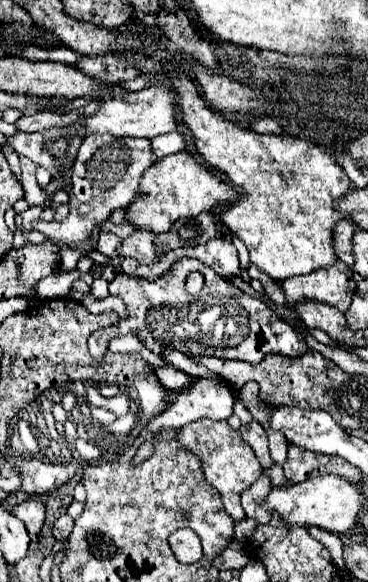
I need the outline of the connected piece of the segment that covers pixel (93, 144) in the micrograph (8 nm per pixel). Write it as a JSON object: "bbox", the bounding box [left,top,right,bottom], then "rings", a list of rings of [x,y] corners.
{"bbox":[33,133,157,243],"rings":[[[93,133],[85,137],[71,173],[73,191],[69,193],[69,215],[63,221],[35,221],[33,229],[45,233],[51,241],[79,243],[87,239],[93,227],[107,219],[107,213],[115,211],[117,207],[131,205],[137,199],[139,181],[155,161],[157,157],[153,153],[151,139],[111,137],[109,133]]]}

